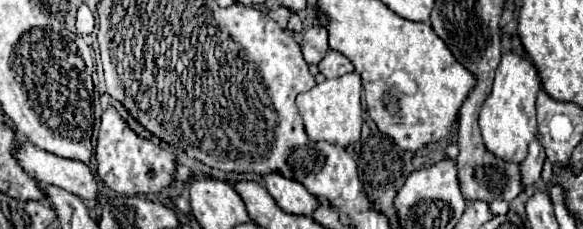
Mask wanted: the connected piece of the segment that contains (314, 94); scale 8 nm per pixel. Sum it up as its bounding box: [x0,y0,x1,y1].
[296,73,362,147]

